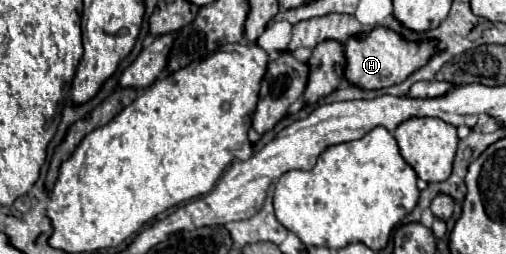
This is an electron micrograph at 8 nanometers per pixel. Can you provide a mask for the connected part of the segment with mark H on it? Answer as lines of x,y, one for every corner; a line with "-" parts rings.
378,26
368,34
350,38
344,46
346,46
346,72
344,72
344,76
348,82
352,82
364,90
380,90
380,88
388,88
392,84
404,82
412,72
422,68
438,52
436,40
408,42
398,32
384,28
384,26

